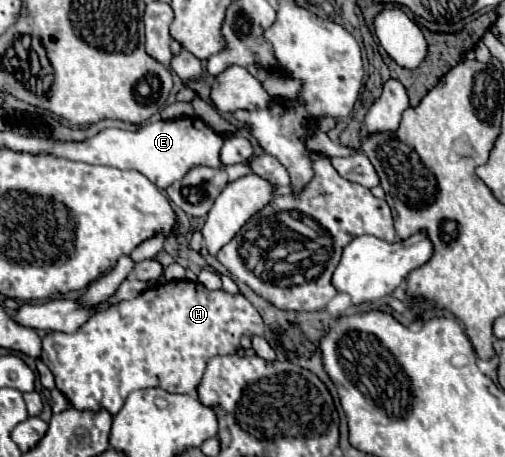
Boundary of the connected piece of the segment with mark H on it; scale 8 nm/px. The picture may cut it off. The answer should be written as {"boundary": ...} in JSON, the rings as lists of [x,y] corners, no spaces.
{"boundary":[[[180,280],[166,282],[144,290],[134,300],[124,300],[112,308],[94,314],[78,332],[50,332],[42,338],[40,360],[46,362],[56,378],[56,388],[70,400],[76,410],[98,412],[106,410],[112,416],[124,406],[132,390],[162,388],[170,394],[194,394],[202,380],[206,362],[218,354],[234,354],[240,348],[242,336],[262,336],[264,322],[258,310],[242,296],[226,294],[224,290],[208,290],[200,282]]]}

